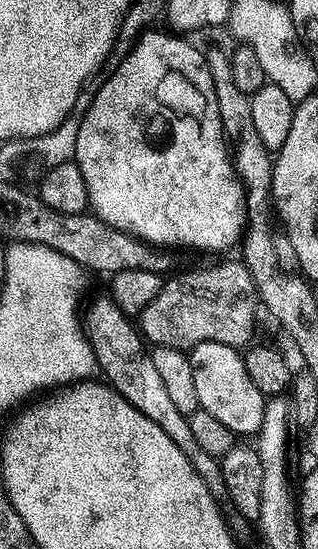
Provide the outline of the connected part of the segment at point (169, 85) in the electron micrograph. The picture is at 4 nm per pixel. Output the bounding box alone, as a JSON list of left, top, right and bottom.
[75,30,244,250]

